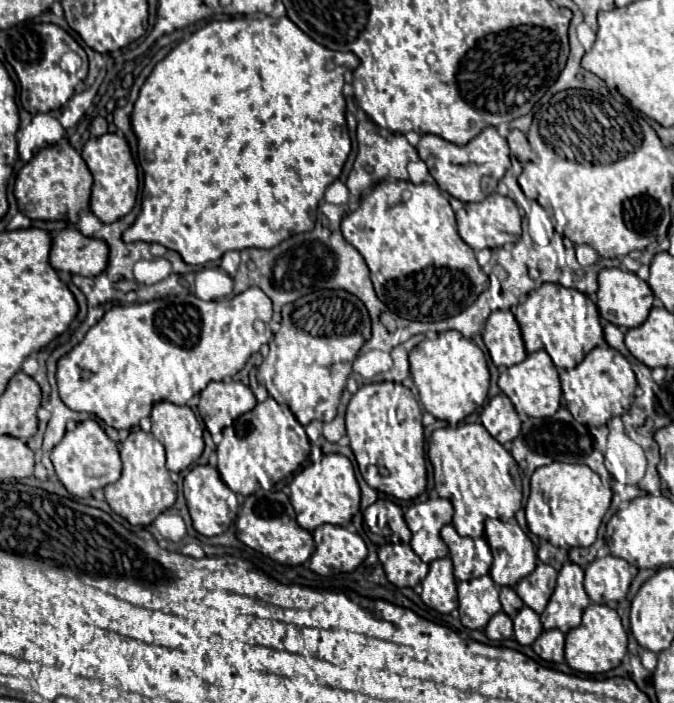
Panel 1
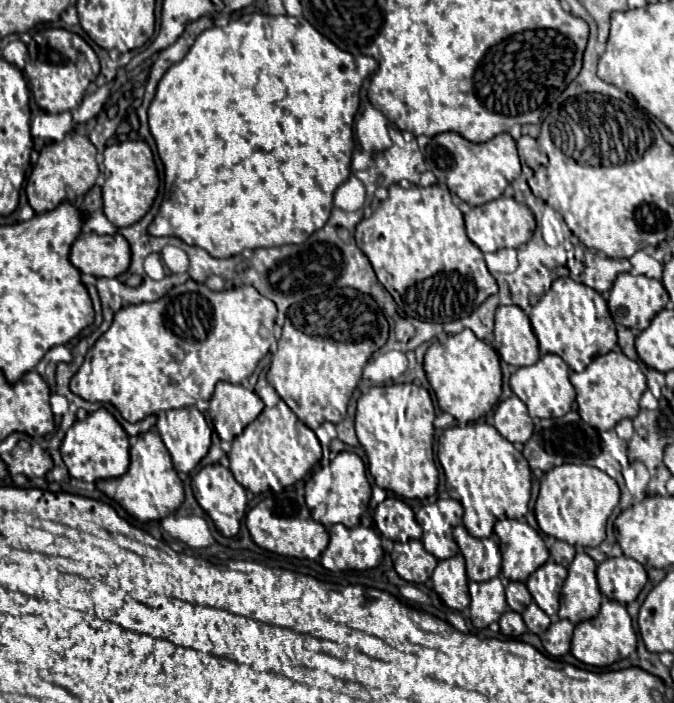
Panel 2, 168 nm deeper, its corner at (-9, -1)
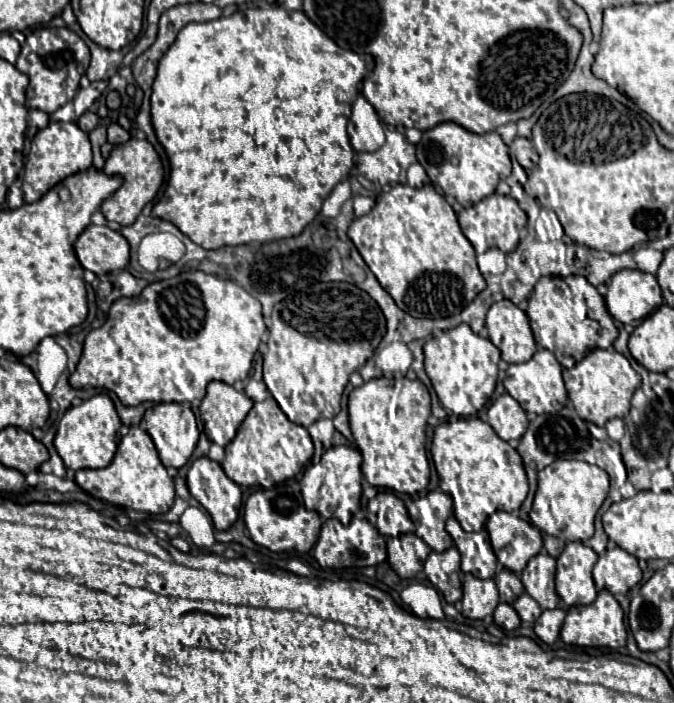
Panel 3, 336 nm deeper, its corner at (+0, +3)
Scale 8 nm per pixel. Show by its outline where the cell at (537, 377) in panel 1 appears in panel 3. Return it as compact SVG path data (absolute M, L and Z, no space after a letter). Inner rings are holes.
M539 348L529 362L511 364L507 368L503 386L521 404L521 408L525 412L533 412L533 414L555 414L555 412L559 412L567 404L567 390L565 390L565 382L563 382L561 372L563 372L563 368L557 362L555 354L551 350Z

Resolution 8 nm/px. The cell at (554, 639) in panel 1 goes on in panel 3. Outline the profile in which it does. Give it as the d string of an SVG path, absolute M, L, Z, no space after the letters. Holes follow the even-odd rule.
M553 608L553 610L543 610L543 614L539 616L539 620L535 622L535 634L545 642L545 644L553 644L561 632L561 624L565 620L565 610L561 608Z

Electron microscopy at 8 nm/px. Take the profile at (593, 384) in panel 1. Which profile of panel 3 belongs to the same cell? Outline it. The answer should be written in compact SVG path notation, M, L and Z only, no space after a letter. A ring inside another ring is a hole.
M613 348L591 352L571 370L563 370L563 378L579 416L597 426L605 426L605 422L611 418L627 416L631 408L631 396L641 384L641 376L631 368L629 360Z

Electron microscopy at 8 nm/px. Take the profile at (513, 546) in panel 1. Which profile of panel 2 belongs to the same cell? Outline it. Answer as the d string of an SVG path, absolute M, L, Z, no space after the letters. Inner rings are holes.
M500 520L494 526L502 552L502 574L508 580L526 582L548 560L548 548L540 534L520 520Z

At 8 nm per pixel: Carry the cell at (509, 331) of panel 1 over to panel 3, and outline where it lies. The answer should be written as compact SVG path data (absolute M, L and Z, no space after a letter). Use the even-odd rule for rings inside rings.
M511 300L495 302L489 308L487 330L489 340L501 350L501 358L507 364L527 362L537 352L527 314Z

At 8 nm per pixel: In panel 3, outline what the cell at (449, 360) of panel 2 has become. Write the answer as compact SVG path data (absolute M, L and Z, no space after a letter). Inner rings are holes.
M459 324L457 328L431 338L423 350L425 372L431 378L431 384L445 410L451 410L459 416L471 416L491 400L497 386L501 352L489 338L481 338L471 328L467 328L467 324Z

